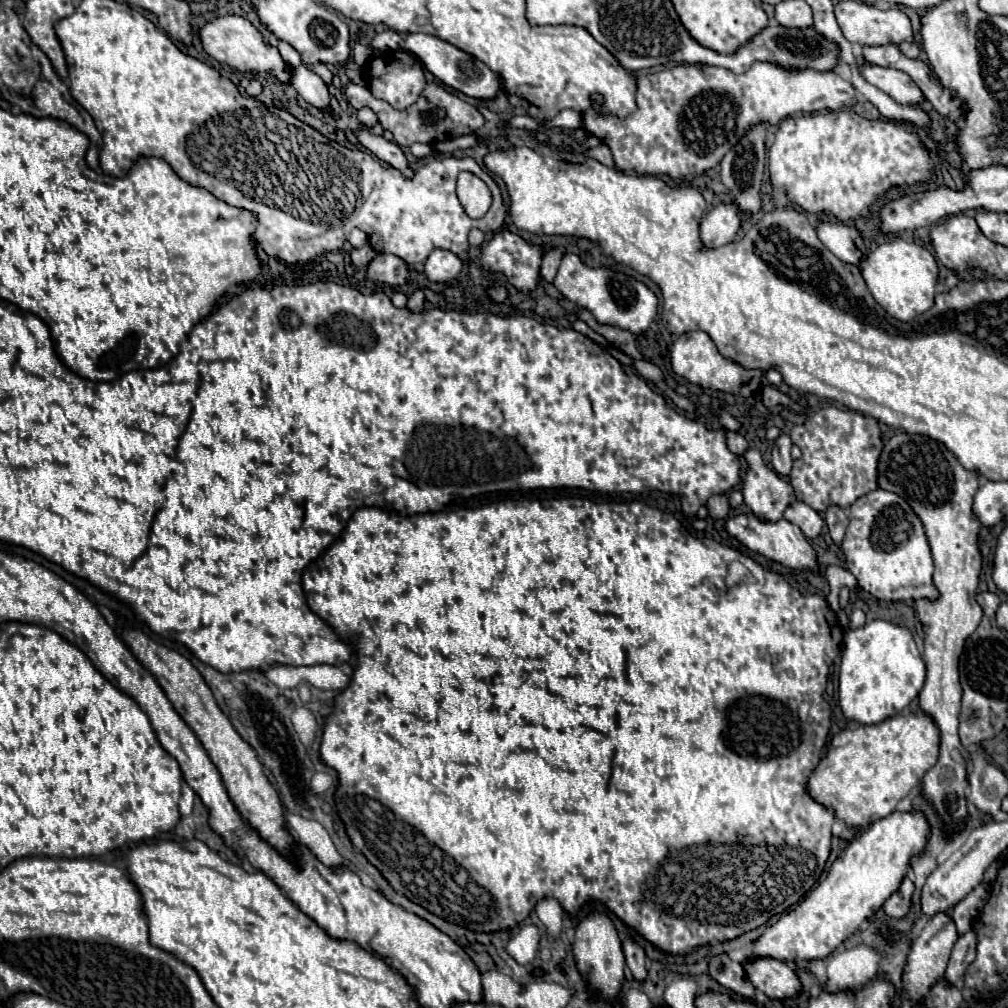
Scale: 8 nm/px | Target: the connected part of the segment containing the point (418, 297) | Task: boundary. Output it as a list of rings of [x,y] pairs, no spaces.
[[[418,288],[408,297],[406,307],[408,307],[410,311],[414,311],[414,313],[419,313],[424,310],[425,301],[426,299],[423,290]]]

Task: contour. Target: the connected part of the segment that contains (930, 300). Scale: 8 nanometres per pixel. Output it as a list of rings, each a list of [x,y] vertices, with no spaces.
[[[894,239],[886,245],[880,245],[878,249],[874,249],[872,253],[866,255],[866,259],[860,265],[860,271],[866,279],[868,289],[874,295],[874,299],[894,319],[910,323],[934,305],[938,265],[936,265],[936,259],[932,257],[932,253],[916,243],[906,243],[902,239]]]

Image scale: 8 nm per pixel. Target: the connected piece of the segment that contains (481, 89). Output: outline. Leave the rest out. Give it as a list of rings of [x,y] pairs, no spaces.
[[[410,33],[406,37],[404,49],[410,51],[410,53],[414,53],[422,61],[422,65],[436,79],[440,79],[444,85],[448,85],[448,87],[452,87],[452,89],[468,95],[468,97],[474,97],[474,99],[494,99],[502,91],[502,85],[500,85],[500,79],[496,77],[496,73],[492,73],[476,57],[464,53],[462,49],[450,45],[448,41],[444,41],[440,37],[434,37],[434,35],[428,35],[428,33]]]

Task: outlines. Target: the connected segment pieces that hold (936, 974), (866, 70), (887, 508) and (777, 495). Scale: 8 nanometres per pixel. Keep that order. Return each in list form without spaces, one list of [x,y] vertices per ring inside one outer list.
[[[940,911],[926,921],[926,925],[920,929],[918,937],[912,941],[902,983],[904,983],[904,993],[910,995],[914,1005],[930,991],[930,987],[932,987],[932,983],[936,983],[936,979],[944,977],[946,965],[950,959],[950,951],[952,951],[956,939],[958,939],[956,923],[952,921],[952,917],[946,911]]]
[[[862,65],[860,73],[870,85],[888,93],[896,103],[918,105],[924,99],[922,91],[912,83],[912,79],[898,69],[878,67],[878,65]]]
[[[876,489],[852,505],[852,515],[848,507],[846,515],[850,525],[842,541],[842,551],[846,557],[846,569],[858,579],[860,589],[882,601],[936,601],[940,597],[932,581],[934,563],[924,525],[906,499]]]
[[[750,449],[744,453],[744,459],[748,463],[742,483],[744,503],[762,519],[780,519],[784,509],[796,500],[792,485],[764,463],[762,451]]]

